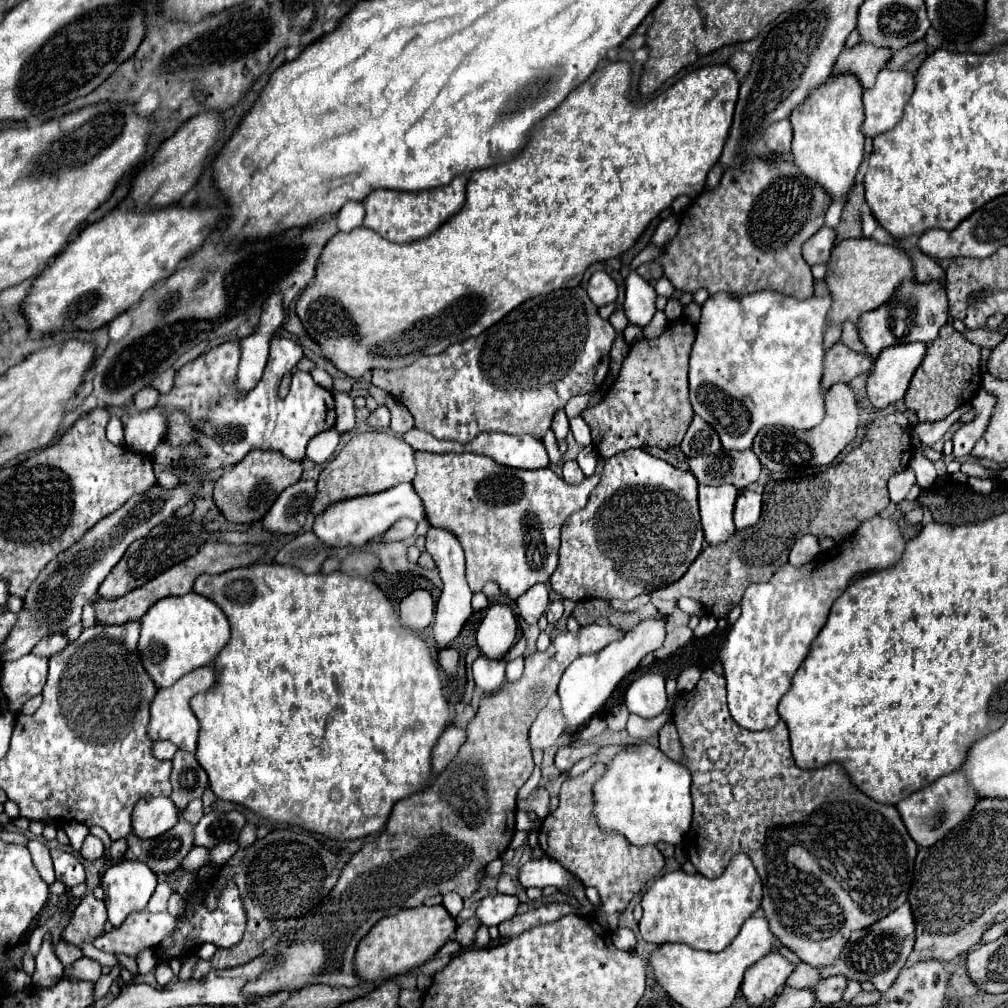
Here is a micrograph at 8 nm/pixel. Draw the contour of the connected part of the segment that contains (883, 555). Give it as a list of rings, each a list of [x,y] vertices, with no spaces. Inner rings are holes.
[[[873,516],[871,520],[865,520],[851,538],[845,542],[837,544],[831,550],[821,552],[815,560],[811,560],[805,566],[793,568],[787,564],[785,568],[779,568],[775,576],[769,582],[761,584],[751,584],[741,600],[741,616],[733,624],[731,632],[721,644],[719,650],[719,662],[723,664],[725,678],[727,678],[727,702],[729,702],[729,712],[733,720],[747,730],[767,730],[773,728],[780,717],[777,714],[779,698],[789,690],[791,678],[797,672],[797,668],[805,662],[811,650],[811,640],[817,638],[821,628],[827,622],[829,610],[833,602],[845,592],[849,582],[859,574],[867,572],[877,572],[877,570],[887,570],[895,566],[903,552],[905,552],[907,540],[903,538],[903,532],[899,524],[893,518],[883,518],[883,516]]]

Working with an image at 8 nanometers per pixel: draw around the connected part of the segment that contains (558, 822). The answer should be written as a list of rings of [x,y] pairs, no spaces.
[[[593,764],[585,774],[577,778],[565,778],[559,792],[559,808],[549,814],[539,830],[539,846],[543,852],[565,866],[577,876],[583,886],[595,886],[601,894],[601,906],[597,908],[597,922],[609,932],[617,928],[619,914],[627,908],[629,900],[641,892],[641,888],[659,874],[665,860],[657,846],[633,846],[625,836],[617,832],[605,832],[593,816],[593,784],[605,774],[607,764]]]

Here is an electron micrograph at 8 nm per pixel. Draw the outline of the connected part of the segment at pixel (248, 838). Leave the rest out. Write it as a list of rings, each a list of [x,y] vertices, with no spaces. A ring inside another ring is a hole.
[[[247,824],[247,826],[241,830],[241,836],[237,838],[237,844],[239,844],[239,848],[245,848],[245,846],[253,844],[253,840],[255,840],[255,826],[253,826],[253,824]]]

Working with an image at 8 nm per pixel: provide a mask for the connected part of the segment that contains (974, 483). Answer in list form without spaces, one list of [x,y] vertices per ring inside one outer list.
[[[969,478],[969,482],[967,482],[975,492],[979,492],[979,494],[991,494],[993,492],[993,486],[995,486],[995,482],[991,482],[991,480],[981,480],[981,478]]]

